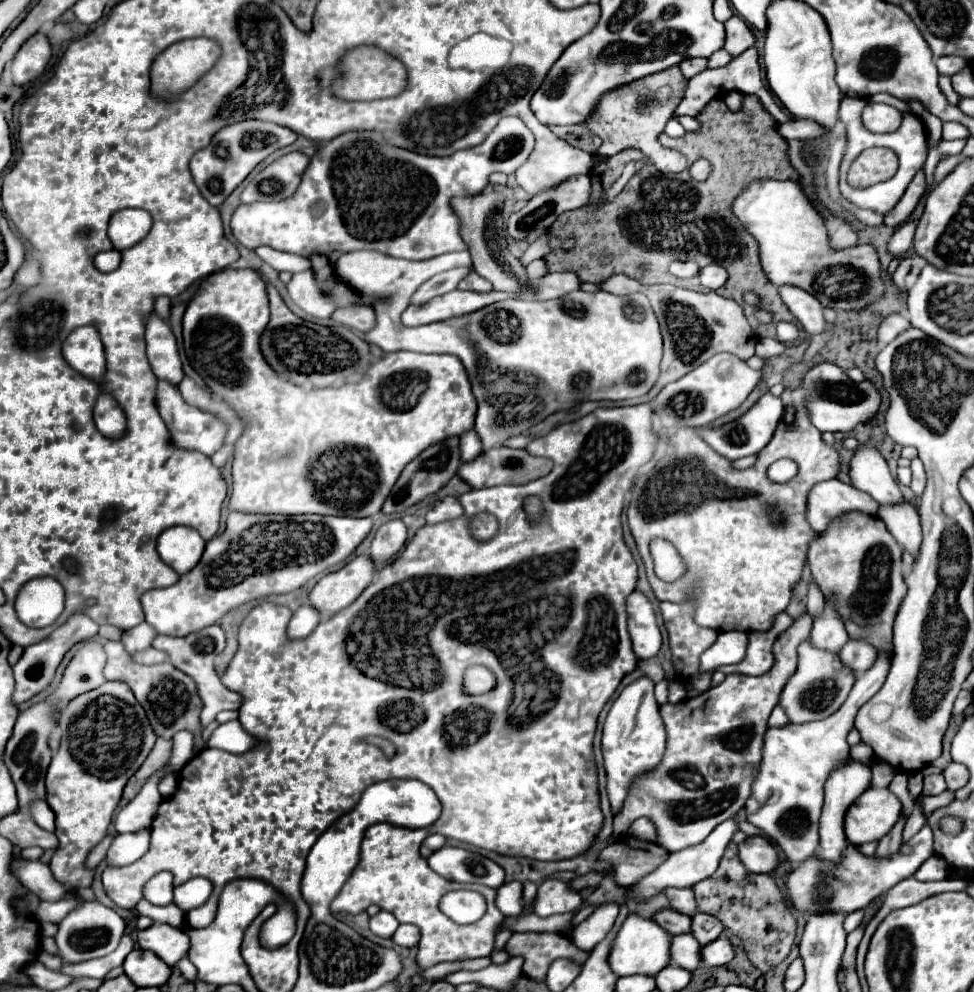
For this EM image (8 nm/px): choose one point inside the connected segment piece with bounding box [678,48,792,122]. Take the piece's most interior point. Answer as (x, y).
(743, 74)

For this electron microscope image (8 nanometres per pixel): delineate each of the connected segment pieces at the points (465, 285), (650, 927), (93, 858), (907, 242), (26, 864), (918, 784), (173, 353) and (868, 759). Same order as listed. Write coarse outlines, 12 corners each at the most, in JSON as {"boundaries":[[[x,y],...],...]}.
{"boundaries":[[[476,272],[460,280],[458,290],[490,292],[492,286]],[[630,914],[610,968],[656,976],[670,964],[670,934]],[[114,836],[106,838],[92,850],[88,866],[98,866],[106,856]],[[908,220],[894,232],[888,250],[892,256],[912,246],[916,222]],[[14,860],[14,876],[40,900],[56,902],[66,888],[38,860]],[[922,772],[908,776],[908,790],[912,798],[922,792]],[[156,312],[146,318],[152,372],[180,384],[184,372],[176,338]],[[860,741],[850,748],[850,756],[868,766],[874,759],[872,748]]]}

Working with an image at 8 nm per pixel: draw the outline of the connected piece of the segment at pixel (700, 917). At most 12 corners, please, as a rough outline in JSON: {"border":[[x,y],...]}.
{"border":[[694,914],[692,934],[702,946],[724,932],[710,914]]}

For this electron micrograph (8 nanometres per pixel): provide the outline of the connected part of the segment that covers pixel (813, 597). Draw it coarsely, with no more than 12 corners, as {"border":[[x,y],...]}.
{"border":[[810,584],[808,614],[816,618],[824,610],[824,596],[816,584]]}

